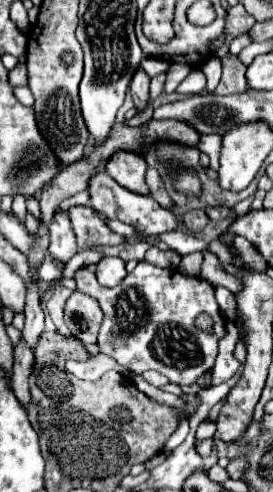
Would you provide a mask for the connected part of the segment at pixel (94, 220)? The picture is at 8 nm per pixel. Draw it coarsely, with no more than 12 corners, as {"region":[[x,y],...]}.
{"region":[[71,206],[69,220],[79,250],[119,246],[115,234],[91,206]]}

